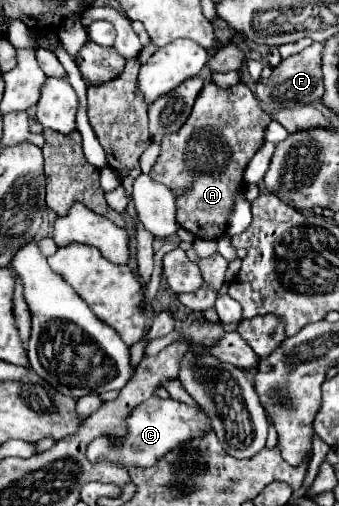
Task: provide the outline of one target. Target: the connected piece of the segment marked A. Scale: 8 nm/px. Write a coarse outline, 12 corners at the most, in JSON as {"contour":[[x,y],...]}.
{"contour":[[204,84],[150,178],[176,220],[220,238],[270,116],[246,84]]}

